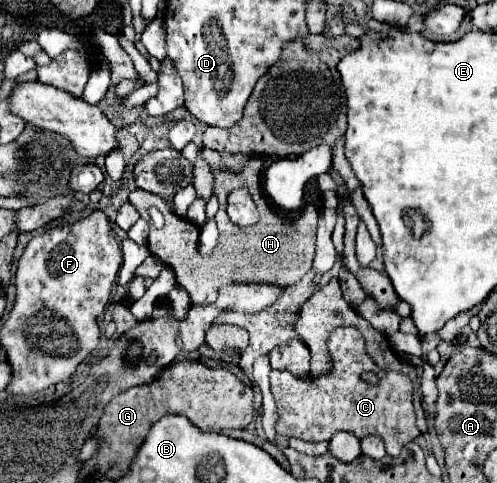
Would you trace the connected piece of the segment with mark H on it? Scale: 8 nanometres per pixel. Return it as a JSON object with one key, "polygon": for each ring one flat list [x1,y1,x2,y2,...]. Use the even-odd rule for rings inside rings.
{"polygon":[[210,149,202,151,202,157,206,157,206,163,214,169,214,193,220,199,220,209,216,213,216,223,218,223,218,245,210,255,202,255,198,251,198,239,200,239,200,229,190,223,184,217,174,215,162,197,156,193,146,193,144,189,134,189,130,193,130,201,140,213,142,219,148,219,148,207,158,207,162,215,166,215,166,227,162,231,150,227,148,235,148,249,152,251,154,257,158,257,162,263,172,267,176,275,176,283,190,295,192,305,206,305,212,303,218,295,218,289,228,283,262,283,262,285,277,285,286,288,298,282,308,271,314,259,314,245,316,245,316,232,318,223,318,212,312,205,304,205,297,217,287,218,273,209,266,203,264,191,262,191,262,171,264,163,258,157,246,159,246,165,242,171,234,173,228,169,222,169,222,157,219,153,214,153],[234,189,248,189,250,195,254,197,254,203,258,205,260,213,260,223,254,227,238,227,230,221,226,213,228,205,228,193]]}

